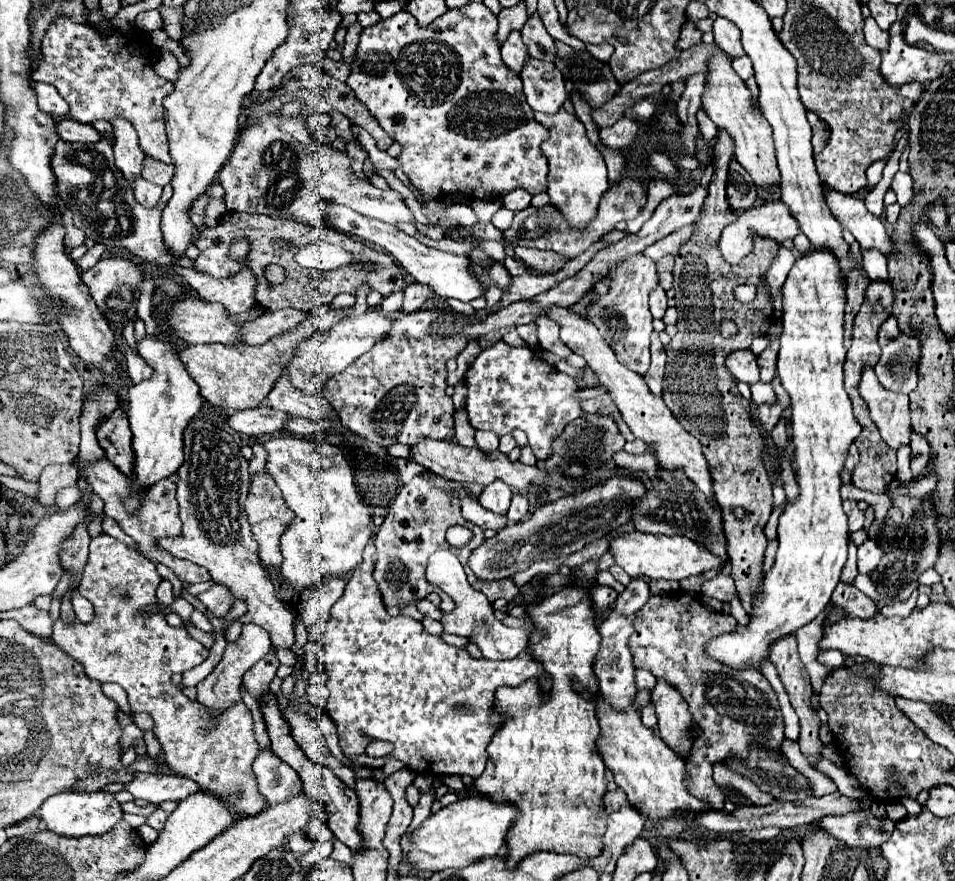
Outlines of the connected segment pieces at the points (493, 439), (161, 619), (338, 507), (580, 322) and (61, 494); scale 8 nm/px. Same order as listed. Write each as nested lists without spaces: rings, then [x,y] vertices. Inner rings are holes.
[[[477,431],[475,441],[477,441],[477,447],[483,449],[485,453],[497,449],[497,445],[499,445],[499,437],[493,435],[493,433],[487,433],[487,431]]]
[[[107,533],[97,535],[91,539],[89,545],[89,561],[83,571],[83,579],[79,585],[79,593],[87,597],[95,605],[95,619],[87,625],[75,621],[73,625],[65,625],[63,619],[57,619],[53,623],[53,641],[57,647],[61,647],[71,659],[79,661],[87,673],[87,677],[107,683],[113,681],[121,685],[129,693],[129,707],[133,713],[149,713],[155,721],[153,733],[159,739],[163,753],[167,757],[169,769],[179,775],[193,779],[199,783],[199,791],[205,795],[215,795],[217,799],[227,803],[227,809],[237,811],[235,815],[241,817],[253,817],[259,815],[261,811],[267,809],[267,803],[263,795],[259,795],[257,783],[255,783],[255,773],[253,773],[253,759],[259,755],[259,745],[253,737],[253,717],[245,703],[235,703],[231,709],[227,709],[219,721],[213,723],[213,717],[207,715],[207,711],[201,707],[197,701],[189,701],[179,687],[171,683],[171,677],[181,669],[189,669],[189,665],[199,665],[207,659],[209,649],[205,649],[199,641],[195,641],[185,629],[173,629],[163,613],[153,613],[153,615],[141,615],[141,609],[147,607],[149,603],[157,603],[155,599],[155,589],[161,583],[161,575],[157,573],[155,565],[145,559],[141,553],[135,549],[129,549],[125,543],[113,539]]]
[[[291,435],[272,438],[265,443],[265,449],[269,453],[267,471],[279,485],[287,505],[295,511],[295,519],[289,525],[289,529],[283,533],[279,543],[281,555],[283,555],[283,563],[281,563],[283,583],[287,583],[295,593],[303,593],[305,589],[317,587],[327,577],[337,577],[341,573],[347,573],[359,567],[359,563],[363,561],[361,559],[363,549],[369,543],[373,533],[371,529],[373,513],[371,513],[371,507],[359,499],[359,493],[353,485],[351,465],[347,463],[341,449],[329,443],[307,441],[305,438],[291,437]]]
[[[551,307],[551,311],[547,315],[561,325],[561,339],[577,355],[581,355],[589,363],[589,367],[597,373],[599,383],[607,387],[611,399],[617,403],[617,407],[623,415],[623,421],[629,425],[633,435],[637,439],[643,439],[645,443],[653,443],[653,447],[655,447],[653,455],[663,465],[663,469],[675,471],[677,467],[681,467],[685,471],[685,475],[711,499],[713,497],[713,481],[711,481],[711,473],[707,469],[707,463],[705,463],[705,457],[701,451],[701,443],[693,435],[683,431],[681,423],[673,417],[673,413],[669,411],[665,401],[661,397],[655,397],[649,391],[649,387],[641,375],[635,375],[633,371],[629,371],[627,367],[623,367],[617,361],[615,353],[605,343],[605,339],[599,335],[597,327],[591,321],[581,319],[571,309],[559,309],[559,307]]]
[[[76,484],[71,487],[63,488],[59,490],[56,496],[56,506],[61,509],[75,504],[82,496],[82,492],[79,490]]]

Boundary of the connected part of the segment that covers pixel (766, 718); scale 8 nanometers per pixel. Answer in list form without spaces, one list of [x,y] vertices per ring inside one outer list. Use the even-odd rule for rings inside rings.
[[[679,591],[675,595],[653,595],[647,601],[647,607],[635,617],[635,635],[631,635],[629,643],[635,669],[651,671],[657,679],[671,683],[689,703],[693,723],[701,729],[701,735],[687,759],[687,788],[697,799],[705,799],[715,811],[724,808],[725,795],[713,780],[713,765],[733,759],[743,761],[749,755],[749,747],[779,755],[785,739],[777,695],[761,671],[735,671],[705,655],[707,639],[731,633],[735,627],[737,621],[729,613],[713,611],[697,597]],[[761,727],[765,727],[763,733]]]

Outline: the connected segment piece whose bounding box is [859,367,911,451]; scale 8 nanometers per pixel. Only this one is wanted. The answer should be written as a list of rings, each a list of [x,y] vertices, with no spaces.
[[[867,367],[861,375],[859,393],[871,411],[871,419],[877,425],[881,439],[895,451],[903,445],[909,445],[911,437],[909,397],[903,393],[883,389],[871,367]]]

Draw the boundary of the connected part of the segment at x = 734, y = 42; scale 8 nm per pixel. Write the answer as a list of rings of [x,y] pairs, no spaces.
[[[717,17],[713,23],[714,42],[733,59],[743,57],[745,51],[739,43],[739,29],[735,24],[724,17]]]

